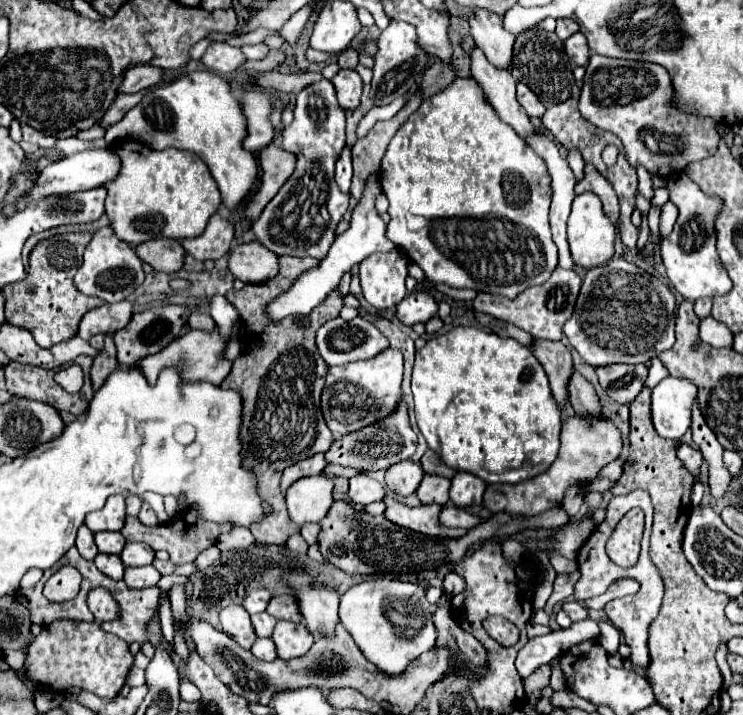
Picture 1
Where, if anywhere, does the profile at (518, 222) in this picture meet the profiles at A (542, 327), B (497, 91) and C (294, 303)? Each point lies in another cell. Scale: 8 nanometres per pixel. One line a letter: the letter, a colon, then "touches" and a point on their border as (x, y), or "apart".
A: touches (513, 297)
B: touches (494, 109)
C: touches (388, 237)

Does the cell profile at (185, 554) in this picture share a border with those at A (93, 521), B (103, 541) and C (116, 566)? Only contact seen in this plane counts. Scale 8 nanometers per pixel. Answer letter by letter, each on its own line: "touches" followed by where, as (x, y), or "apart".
A: touches (124, 522)
B: touches (123, 536)
C: apart

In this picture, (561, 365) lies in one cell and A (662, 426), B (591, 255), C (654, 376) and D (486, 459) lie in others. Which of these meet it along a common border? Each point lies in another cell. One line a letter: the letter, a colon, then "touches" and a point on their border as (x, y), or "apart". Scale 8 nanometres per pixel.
A: apart
B: apart
C: apart
D: touches (547, 377)

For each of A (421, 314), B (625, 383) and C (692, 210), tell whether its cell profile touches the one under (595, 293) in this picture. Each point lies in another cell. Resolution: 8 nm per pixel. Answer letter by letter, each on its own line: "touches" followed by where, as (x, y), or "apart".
A: apart
B: touches (620, 362)
C: touches (673, 290)

